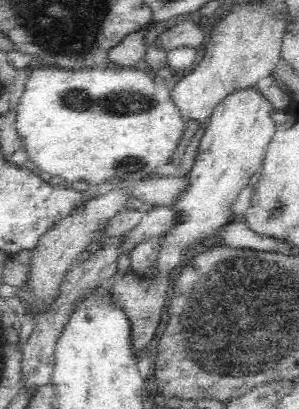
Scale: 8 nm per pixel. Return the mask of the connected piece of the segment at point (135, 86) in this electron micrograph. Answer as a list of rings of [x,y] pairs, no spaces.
[[[143,65],[133,68],[123,68],[119,66],[81,68],[78,70],[65,69],[37,69],[29,72],[28,81],[21,85],[19,92],[20,100],[16,106],[16,129],[23,143],[22,148],[27,153],[28,165],[33,166],[38,172],[45,172],[52,176],[64,179],[66,184],[73,181],[83,181],[87,184],[99,185],[99,183],[113,182],[121,185],[130,185],[141,180],[148,179],[154,175],[155,171],[163,165],[172,162],[173,153],[181,141],[181,136],[185,133],[187,123],[184,115],[181,114],[180,107],[169,99],[172,88],[165,85],[163,77],[156,77],[149,69]]]

